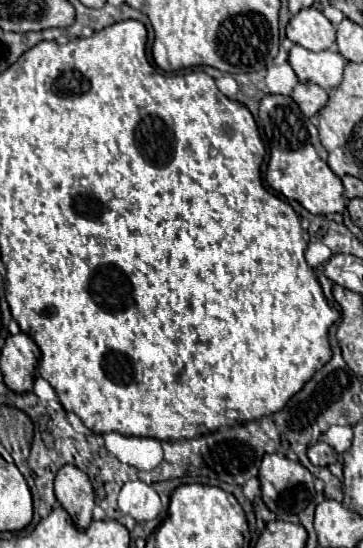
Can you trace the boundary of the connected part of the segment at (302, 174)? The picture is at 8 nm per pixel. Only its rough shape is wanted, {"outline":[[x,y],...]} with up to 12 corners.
{"outline":[[265,96],[267,184],[311,214],[343,212],[343,182],[291,96]]}

